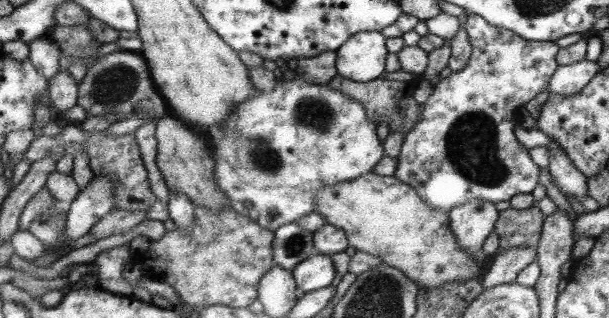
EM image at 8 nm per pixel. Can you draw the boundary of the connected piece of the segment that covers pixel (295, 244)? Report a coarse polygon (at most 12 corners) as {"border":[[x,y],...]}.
{"border":[[295,222],[273,233],[274,265],[293,272],[316,253]]}

